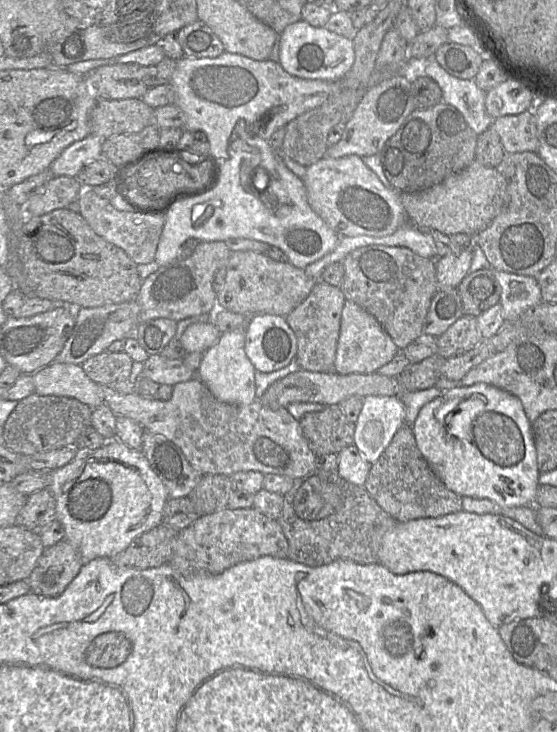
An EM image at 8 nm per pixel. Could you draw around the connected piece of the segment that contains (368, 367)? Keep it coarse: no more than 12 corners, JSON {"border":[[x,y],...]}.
{"border":[[353,301],[341,313],[334,372],[376,373],[398,347]]}

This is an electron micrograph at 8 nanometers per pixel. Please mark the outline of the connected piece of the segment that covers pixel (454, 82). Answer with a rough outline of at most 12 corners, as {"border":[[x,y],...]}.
{"border":[[433,58],[417,72],[439,85],[477,135],[494,119],[475,80],[450,75]]}

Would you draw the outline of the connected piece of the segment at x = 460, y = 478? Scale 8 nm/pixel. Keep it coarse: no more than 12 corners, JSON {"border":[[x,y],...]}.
{"border":[[456,386],[419,411],[416,445],[447,489],[533,507],[519,398]]}

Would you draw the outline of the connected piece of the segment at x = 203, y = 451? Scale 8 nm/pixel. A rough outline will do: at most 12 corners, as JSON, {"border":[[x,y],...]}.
{"border":[[198,377],[168,401],[103,386],[201,475],[317,468],[286,408],[222,402]]}

